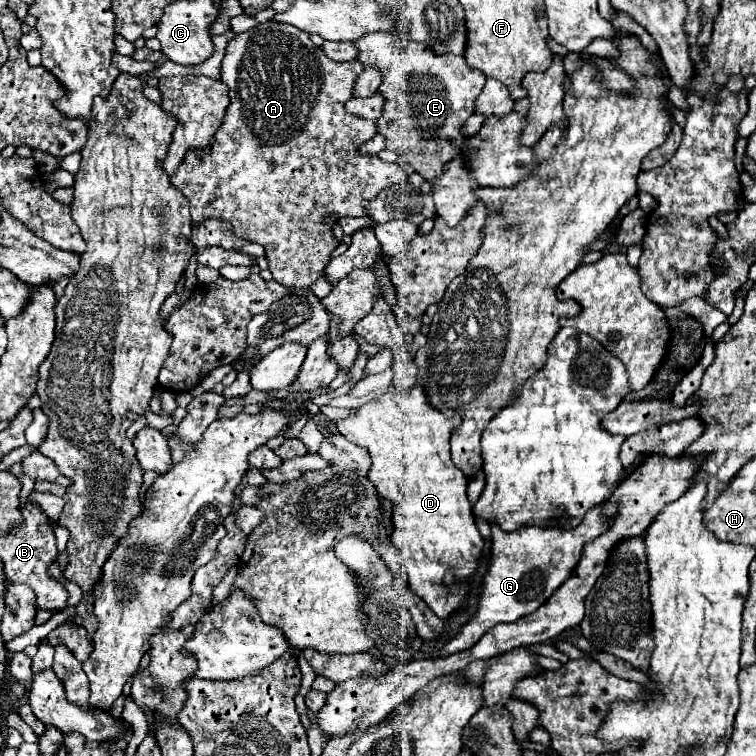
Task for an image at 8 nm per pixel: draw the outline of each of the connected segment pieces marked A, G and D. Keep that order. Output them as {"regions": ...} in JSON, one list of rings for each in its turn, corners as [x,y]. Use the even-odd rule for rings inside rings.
{"regions":[[[[260,24],[250,28],[248,32],[236,34],[226,48],[226,56],[222,60],[222,82],[228,86],[228,96],[230,96],[230,106],[226,110],[224,124],[220,126],[220,132],[216,132],[216,138],[212,140],[212,146],[206,146],[200,150],[200,156],[186,156],[182,166],[176,170],[176,174],[170,178],[172,186],[176,186],[190,202],[190,216],[194,224],[200,224],[206,218],[218,218],[222,222],[228,222],[234,230],[234,234],[246,242],[256,242],[264,246],[266,250],[266,260],[268,260],[268,270],[272,272],[274,280],[278,280],[284,286],[290,288],[308,288],[312,282],[316,282],[324,272],[324,266],[330,262],[332,252],[334,252],[334,234],[330,226],[322,222],[326,214],[336,214],[338,218],[342,216],[364,216],[366,210],[364,206],[384,188],[398,184],[398,182],[408,182],[408,174],[396,163],[382,162],[378,156],[368,156],[360,154],[360,144],[368,142],[376,134],[374,122],[356,118],[344,110],[344,104],[352,98],[352,88],[356,76],[362,72],[362,64],[358,60],[350,62],[334,62],[326,58],[322,48],[314,46],[310,36],[294,26],[286,24],[264,24],[260,30]]],[[[602,504],[588,510],[580,526],[574,530],[558,530],[558,528],[536,528],[524,526],[516,532],[502,532],[496,524],[492,526],[492,558],[488,574],[482,580],[482,592],[478,600],[478,612],[472,622],[468,622],[456,638],[446,642],[442,648],[442,656],[472,648],[478,638],[492,626],[502,622],[516,622],[518,618],[538,610],[550,594],[572,574],[576,568],[584,542],[598,538],[608,524],[602,520]]],[[[394,386],[388,388],[388,394],[356,408],[356,416],[340,420],[338,432],[346,436],[346,440],[354,442],[368,450],[372,466],[368,470],[368,480],[374,484],[376,492],[384,498],[390,498],[394,506],[394,546],[400,550],[402,562],[410,576],[412,592],[428,604],[428,608],[442,620],[448,620],[454,612],[466,606],[470,594],[470,582],[480,568],[484,538],[480,536],[474,516],[472,504],[466,496],[468,480],[462,470],[452,464],[450,458],[450,436],[454,428],[462,424],[462,418],[454,414],[452,418],[444,416],[436,408],[432,408],[426,400],[426,394],[420,386],[414,386],[406,398]],[[450,572],[454,576],[454,584],[444,584],[444,576]]]]}

